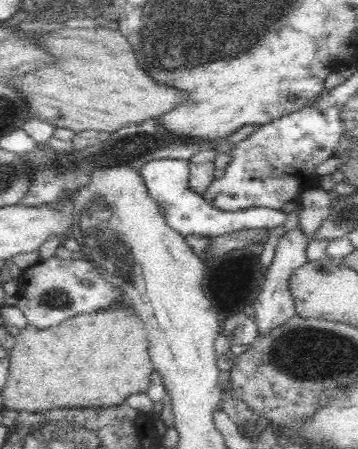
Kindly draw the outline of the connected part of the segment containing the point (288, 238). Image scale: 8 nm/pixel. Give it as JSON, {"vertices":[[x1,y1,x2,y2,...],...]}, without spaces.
{"vertices":[[299,227,284,233,279,239,275,258,272,260,268,271,262,281,262,289,259,292,257,301,253,303,253,319,257,324,257,337,267,335,272,329,286,324,292,317,296,316,293,298,289,292,289,277,297,267,301,267,307,261,306,248,308,238,303,235]]}

